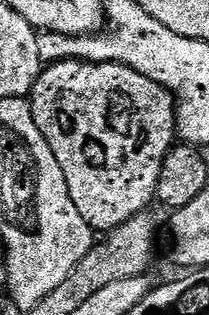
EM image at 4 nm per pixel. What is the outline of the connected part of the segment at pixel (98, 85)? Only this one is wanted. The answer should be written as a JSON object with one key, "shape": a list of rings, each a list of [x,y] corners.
{"shape":[[[66,59],[59,63],[47,64],[41,70],[38,81],[34,85],[30,96],[34,121],[38,129],[42,129],[42,137],[50,141],[50,149],[54,149],[54,157],[58,157],[58,165],[62,165],[62,173],[66,173],[66,185],[70,188],[70,198],[82,217],[92,226],[93,232],[107,233],[118,225],[130,221],[130,217],[147,212],[148,202],[156,199],[156,186],[158,177],[162,173],[162,165],[166,161],[168,150],[177,142],[176,109],[177,98],[157,81],[144,77],[142,73],[128,68],[124,64],[116,63],[87,63],[84,59]]]}

